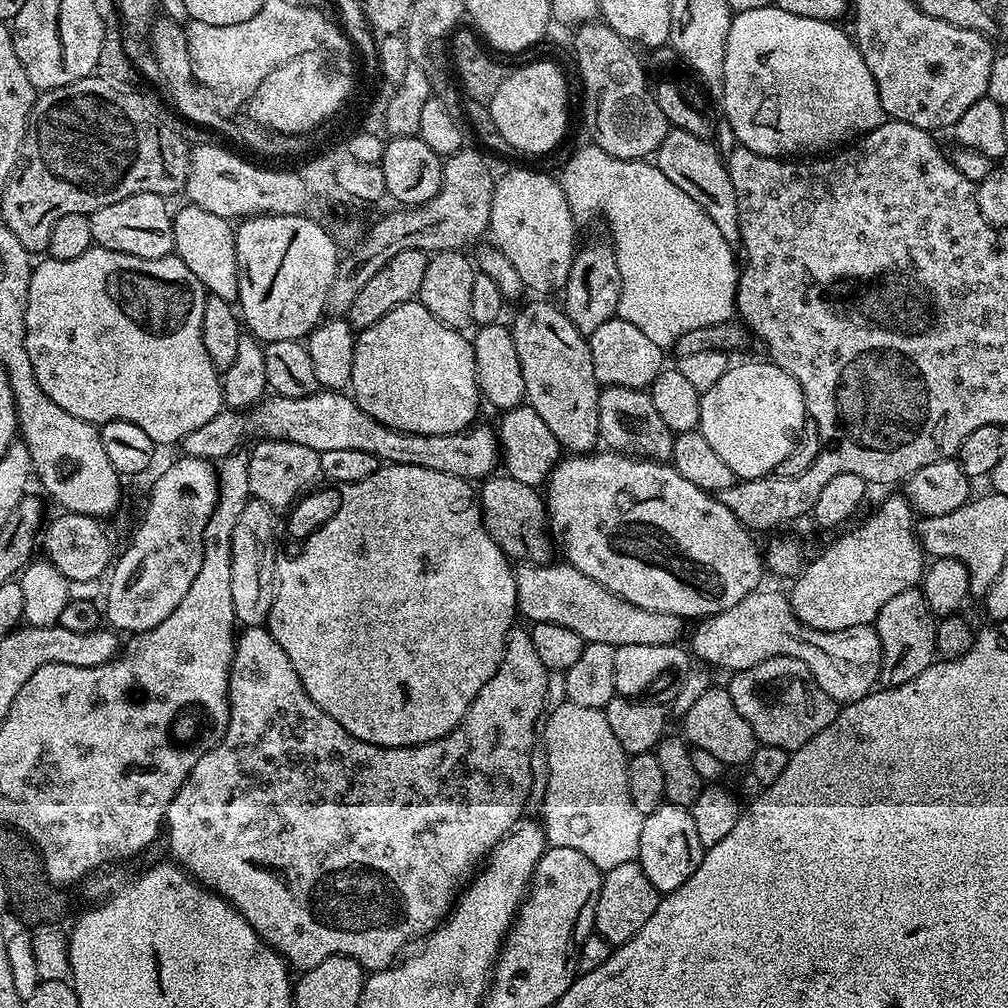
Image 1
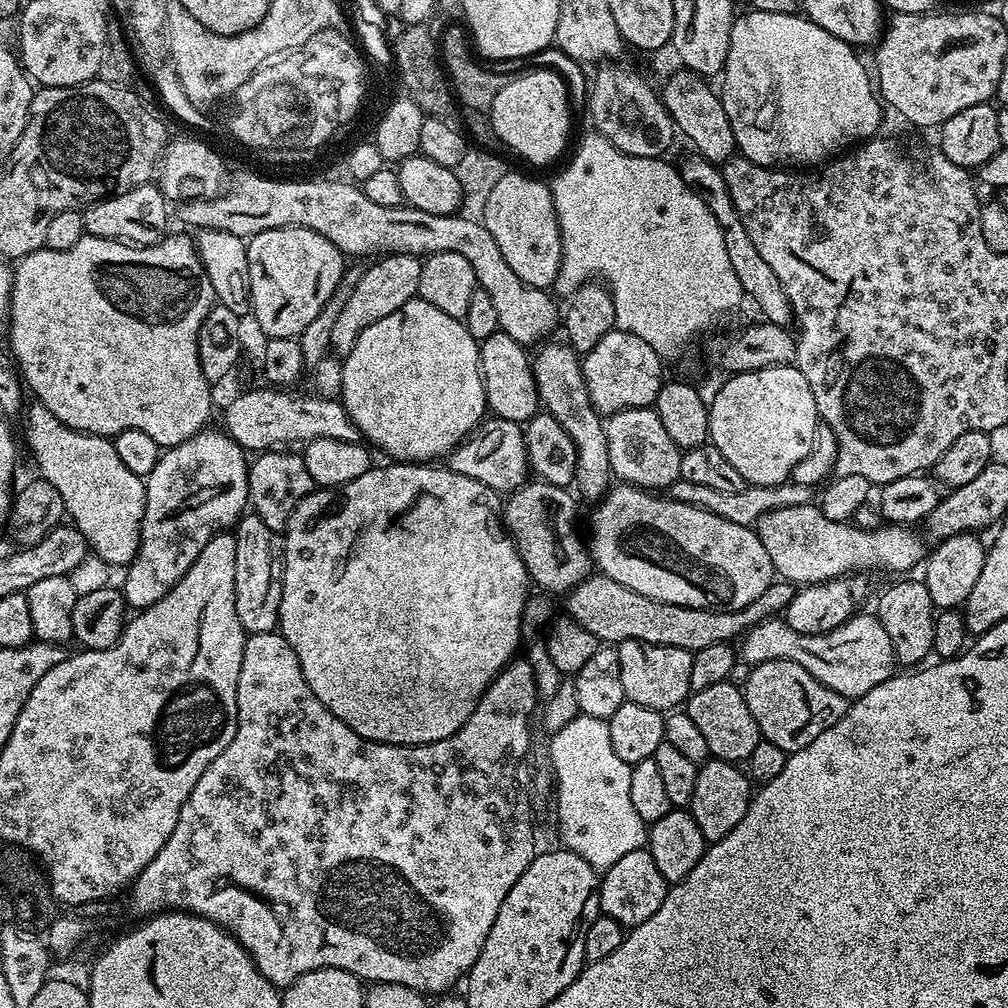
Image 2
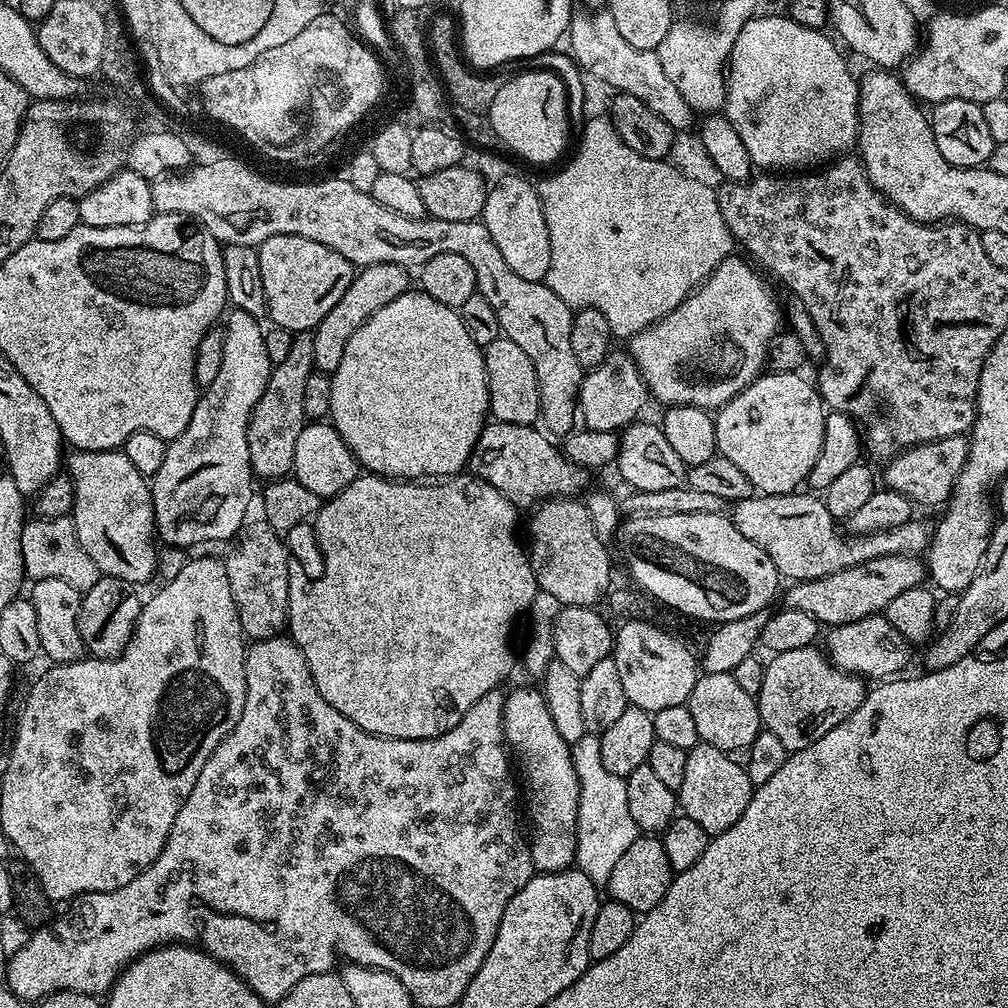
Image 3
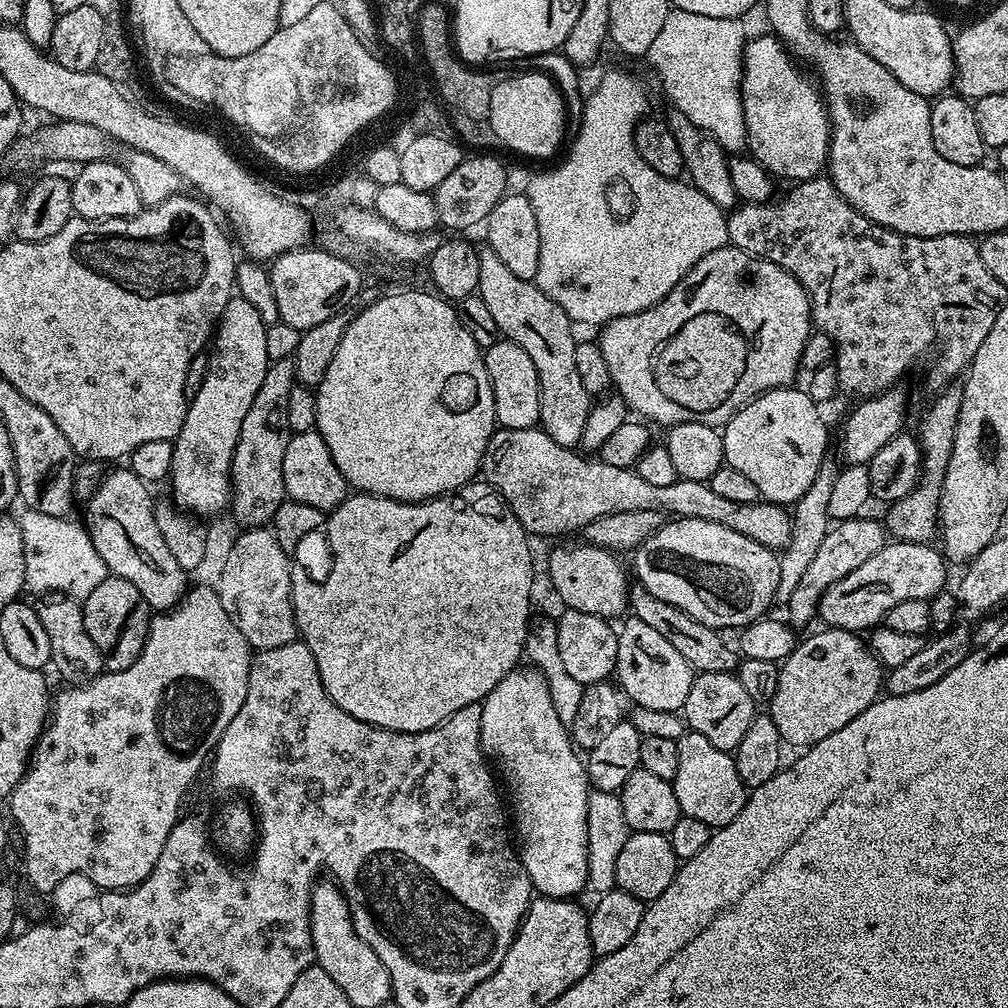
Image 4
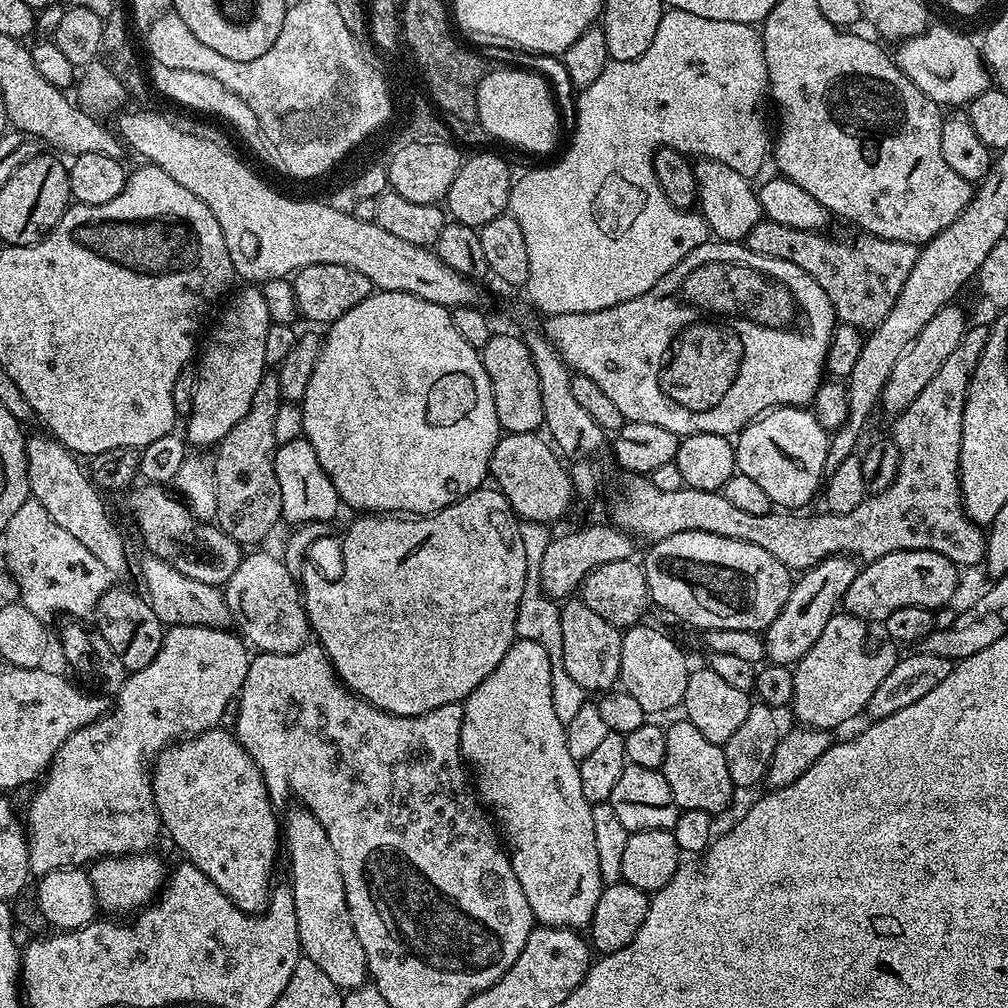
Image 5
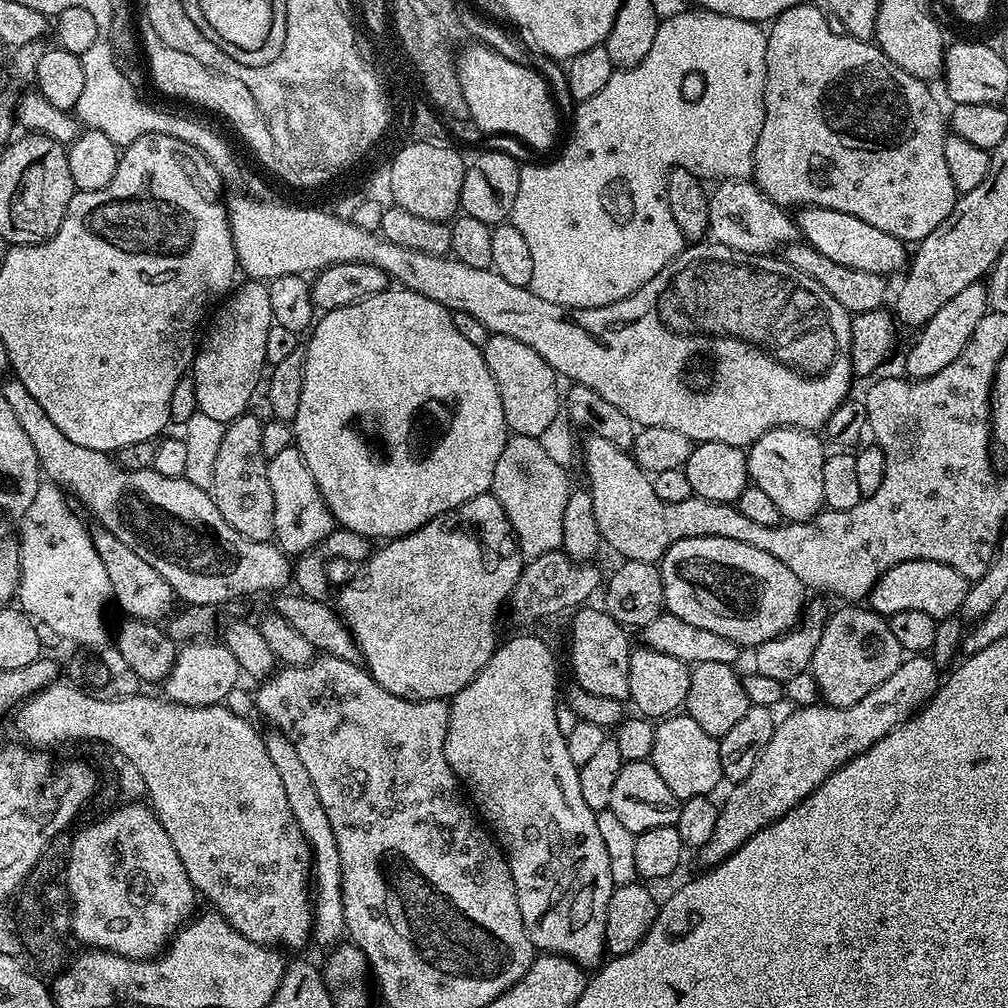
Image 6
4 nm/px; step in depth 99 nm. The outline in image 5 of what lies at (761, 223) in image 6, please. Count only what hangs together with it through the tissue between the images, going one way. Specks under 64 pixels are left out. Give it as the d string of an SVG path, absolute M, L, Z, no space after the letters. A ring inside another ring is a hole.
M697 159L694 164L698 211L708 223L711 235L720 242L740 242L749 234L755 224L760 223L762 213L760 198L755 187L751 188L749 177L730 170L726 162Z

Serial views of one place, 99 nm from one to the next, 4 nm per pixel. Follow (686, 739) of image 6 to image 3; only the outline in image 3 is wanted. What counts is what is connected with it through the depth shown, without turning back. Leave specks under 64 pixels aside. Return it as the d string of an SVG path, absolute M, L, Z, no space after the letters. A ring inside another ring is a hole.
M706 743L695 744L687 749L686 778L682 781L678 793L678 808L683 815L694 818L702 830L714 837L719 832L730 830L742 814L746 814L746 806L750 806L750 798L754 785L748 777L748 769L739 759L729 753L718 750Z

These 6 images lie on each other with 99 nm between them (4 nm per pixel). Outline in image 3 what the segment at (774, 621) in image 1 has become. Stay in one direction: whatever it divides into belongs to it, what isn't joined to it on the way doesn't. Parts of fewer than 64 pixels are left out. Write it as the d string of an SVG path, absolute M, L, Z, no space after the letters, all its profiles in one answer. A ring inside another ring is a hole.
M882 614L867 616L858 622L837 624L828 636L826 655L836 667L849 674L867 678L872 682L884 682L895 677L912 660L913 645L909 644Z

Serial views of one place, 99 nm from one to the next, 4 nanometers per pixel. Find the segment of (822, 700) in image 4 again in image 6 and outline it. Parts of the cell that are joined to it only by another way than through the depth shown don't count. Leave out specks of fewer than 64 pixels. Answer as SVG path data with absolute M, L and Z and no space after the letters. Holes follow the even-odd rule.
M840 606L829 615L826 626L822 630L822 638L818 638L818 646L814 650L811 673L820 689L823 703L833 708L854 706L870 690L882 686L898 666L902 666L906 654L902 646L894 638L887 619L879 612L873 612L868 606Z

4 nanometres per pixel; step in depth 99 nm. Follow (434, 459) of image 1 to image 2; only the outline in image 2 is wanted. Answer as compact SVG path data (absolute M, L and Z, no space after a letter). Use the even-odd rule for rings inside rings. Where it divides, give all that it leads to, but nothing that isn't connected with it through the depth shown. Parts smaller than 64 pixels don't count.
M263 387L252 388L234 397L224 408L223 431L249 453L259 454L277 446L292 446L295 440L307 442L318 438L338 438L342 442L355 444L361 439L360 431L339 399L326 400L315 394L292 397L288 393L291 391ZM488 418L472 429L446 457L446 466L458 474L466 474L466 478L474 478L474 482L482 482L488 488L493 488L497 494L511 494L521 488L529 479L528 455L524 441L524 429L519 424L509 420Z

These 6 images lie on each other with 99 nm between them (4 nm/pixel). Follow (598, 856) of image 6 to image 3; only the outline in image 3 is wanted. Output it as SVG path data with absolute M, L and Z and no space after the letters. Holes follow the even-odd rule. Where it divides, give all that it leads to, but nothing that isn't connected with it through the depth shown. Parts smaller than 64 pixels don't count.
M539 687L516 688L505 697L504 739L518 768L520 763L524 771L522 796L528 799L528 816L533 828L532 836L530 832L532 867L537 873L563 872L573 867L576 858L580 787L572 749L558 734Z

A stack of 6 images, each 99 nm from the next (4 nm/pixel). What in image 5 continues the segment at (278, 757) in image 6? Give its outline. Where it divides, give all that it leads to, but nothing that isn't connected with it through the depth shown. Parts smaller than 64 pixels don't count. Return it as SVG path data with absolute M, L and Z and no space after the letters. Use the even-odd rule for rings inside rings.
M296 806L288 820L285 819L282 834L286 854L288 852L290 856L290 891L303 955L321 967L341 990L361 988L368 978L368 959L350 918L337 851L331 845L325 827L307 808Z

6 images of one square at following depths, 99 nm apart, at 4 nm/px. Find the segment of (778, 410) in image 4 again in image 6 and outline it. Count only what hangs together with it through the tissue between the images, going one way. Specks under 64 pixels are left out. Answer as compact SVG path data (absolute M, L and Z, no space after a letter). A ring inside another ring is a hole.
M771 428L747 449L749 481L758 490L766 490L785 521L809 520L825 507L822 466L826 449L816 436L807 428Z

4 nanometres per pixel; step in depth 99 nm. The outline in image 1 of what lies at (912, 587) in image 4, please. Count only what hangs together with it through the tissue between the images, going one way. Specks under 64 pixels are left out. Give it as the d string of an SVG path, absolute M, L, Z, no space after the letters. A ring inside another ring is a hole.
M524 562L515 569L516 606L521 617L532 624L553 624L574 630L587 643L602 642L618 649L622 646L666 646L680 644L685 639L685 617L662 614L658 610L642 610L626 602L618 594L606 590L594 578L586 578L567 562L533 564Z

